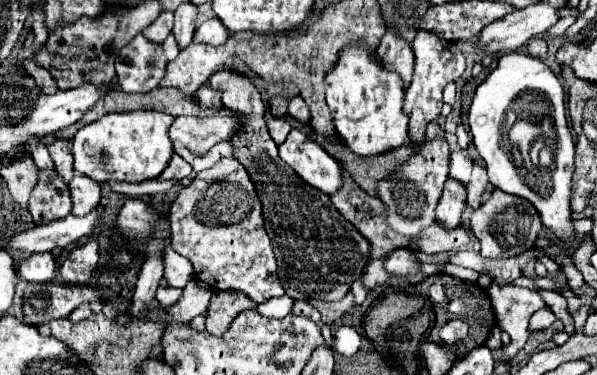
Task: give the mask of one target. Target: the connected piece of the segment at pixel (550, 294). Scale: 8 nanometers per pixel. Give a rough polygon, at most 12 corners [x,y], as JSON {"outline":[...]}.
{"outline":[[537,289],[551,311],[573,333],[573,321],[567,315],[567,301],[549,289]]}

